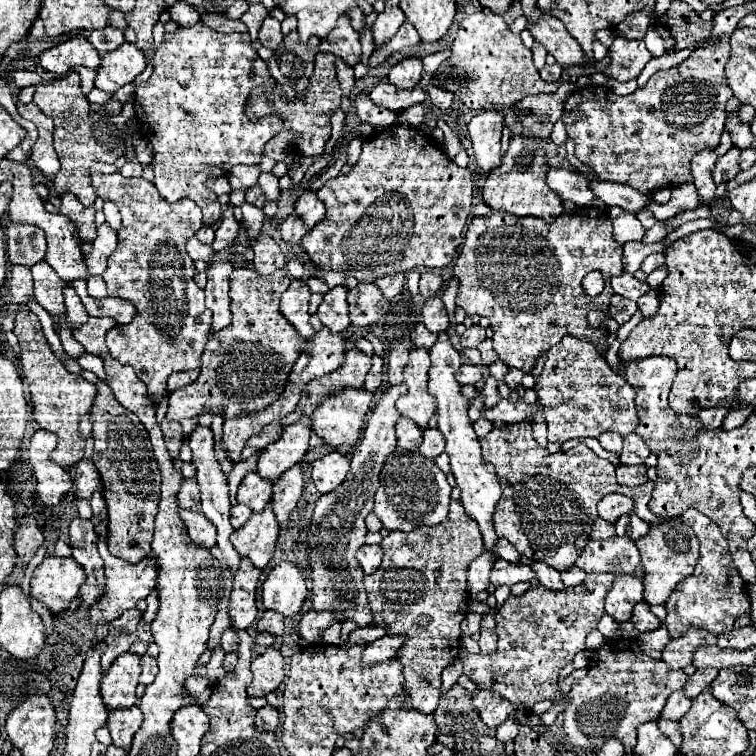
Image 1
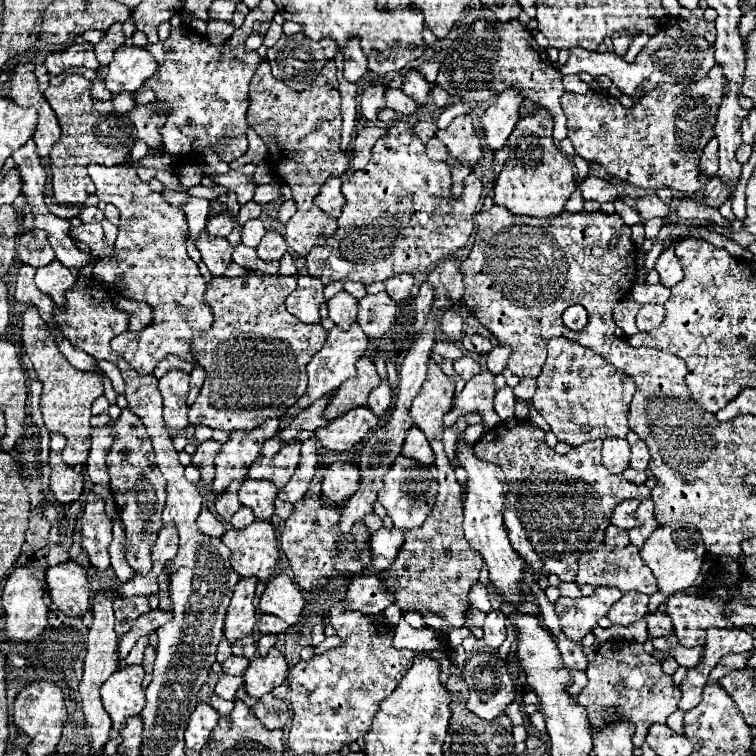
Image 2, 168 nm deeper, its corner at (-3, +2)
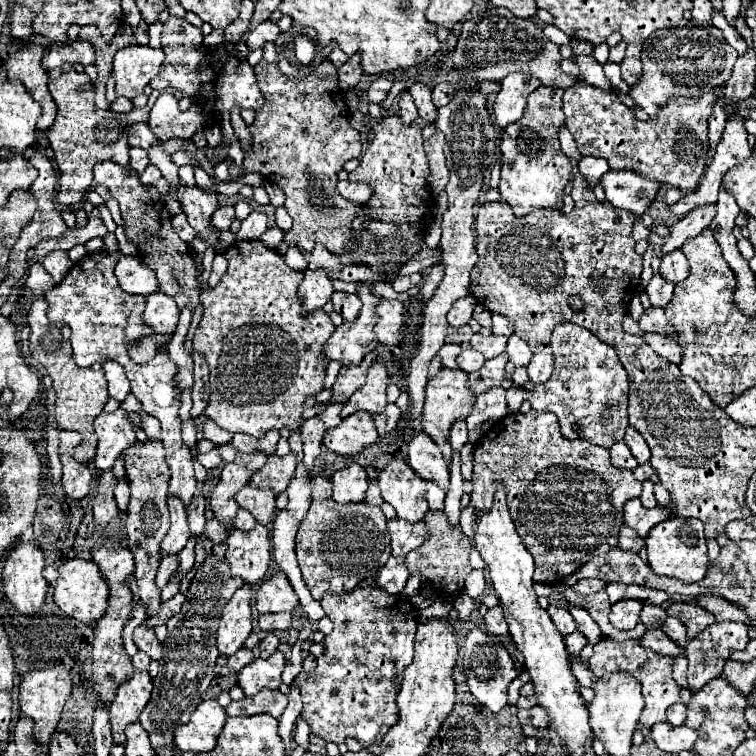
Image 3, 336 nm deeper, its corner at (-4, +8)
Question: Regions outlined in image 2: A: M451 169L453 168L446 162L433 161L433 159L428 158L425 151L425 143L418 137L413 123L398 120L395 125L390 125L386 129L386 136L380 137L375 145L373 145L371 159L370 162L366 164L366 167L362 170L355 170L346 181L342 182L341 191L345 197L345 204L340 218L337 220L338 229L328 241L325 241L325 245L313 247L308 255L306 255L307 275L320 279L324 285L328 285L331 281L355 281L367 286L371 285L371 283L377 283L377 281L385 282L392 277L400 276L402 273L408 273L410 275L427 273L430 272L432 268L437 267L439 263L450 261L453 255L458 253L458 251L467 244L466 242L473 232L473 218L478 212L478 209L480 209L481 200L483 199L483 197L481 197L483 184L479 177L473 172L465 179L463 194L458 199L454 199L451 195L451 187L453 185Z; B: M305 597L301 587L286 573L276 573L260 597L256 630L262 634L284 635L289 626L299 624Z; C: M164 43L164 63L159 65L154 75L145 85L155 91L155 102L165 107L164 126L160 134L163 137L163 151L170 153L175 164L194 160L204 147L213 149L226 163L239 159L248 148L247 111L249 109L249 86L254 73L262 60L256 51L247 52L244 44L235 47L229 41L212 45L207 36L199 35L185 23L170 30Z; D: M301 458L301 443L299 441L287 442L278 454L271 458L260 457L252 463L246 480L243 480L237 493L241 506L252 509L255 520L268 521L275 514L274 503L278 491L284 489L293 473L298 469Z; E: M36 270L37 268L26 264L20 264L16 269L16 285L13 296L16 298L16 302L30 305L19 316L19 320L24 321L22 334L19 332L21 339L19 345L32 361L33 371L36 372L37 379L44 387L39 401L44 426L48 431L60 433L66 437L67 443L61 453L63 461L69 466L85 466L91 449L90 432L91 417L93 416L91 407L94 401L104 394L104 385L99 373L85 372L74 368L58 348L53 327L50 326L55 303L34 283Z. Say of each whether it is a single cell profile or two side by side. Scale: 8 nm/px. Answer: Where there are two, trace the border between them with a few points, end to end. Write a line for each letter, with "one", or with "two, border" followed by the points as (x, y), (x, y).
A: one
B: two, border (258, 614), (275, 614), (289, 625)
C: one
D: two, border (247, 478), (267, 480), (279, 489)
E: two, border (30, 306), (35, 306), (41, 318), (49, 325)

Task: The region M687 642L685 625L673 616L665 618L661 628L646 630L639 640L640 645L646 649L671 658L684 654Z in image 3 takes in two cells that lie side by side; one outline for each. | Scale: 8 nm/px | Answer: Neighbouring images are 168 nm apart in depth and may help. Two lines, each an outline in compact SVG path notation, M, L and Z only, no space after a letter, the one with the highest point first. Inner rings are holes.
M668 616L665 618L664 623L661 624L661 630L677 645L682 648L686 647L686 643L688 642L686 628L676 617Z
M661 628L646 630L639 643L641 646L646 647L650 651L654 651L658 655L673 658L682 655L682 653L684 654L684 648L669 639Z

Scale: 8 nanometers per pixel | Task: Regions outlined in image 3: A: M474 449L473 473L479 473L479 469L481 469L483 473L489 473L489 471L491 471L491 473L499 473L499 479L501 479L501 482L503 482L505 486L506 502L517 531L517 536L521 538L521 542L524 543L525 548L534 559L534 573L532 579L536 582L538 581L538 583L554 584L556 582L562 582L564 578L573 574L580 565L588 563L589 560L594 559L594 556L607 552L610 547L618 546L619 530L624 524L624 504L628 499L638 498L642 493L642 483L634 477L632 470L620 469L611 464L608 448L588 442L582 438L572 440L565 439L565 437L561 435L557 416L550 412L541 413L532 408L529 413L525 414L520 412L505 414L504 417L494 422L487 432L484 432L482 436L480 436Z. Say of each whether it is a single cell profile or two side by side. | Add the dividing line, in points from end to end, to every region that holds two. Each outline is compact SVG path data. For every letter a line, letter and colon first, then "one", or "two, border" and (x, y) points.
A: one

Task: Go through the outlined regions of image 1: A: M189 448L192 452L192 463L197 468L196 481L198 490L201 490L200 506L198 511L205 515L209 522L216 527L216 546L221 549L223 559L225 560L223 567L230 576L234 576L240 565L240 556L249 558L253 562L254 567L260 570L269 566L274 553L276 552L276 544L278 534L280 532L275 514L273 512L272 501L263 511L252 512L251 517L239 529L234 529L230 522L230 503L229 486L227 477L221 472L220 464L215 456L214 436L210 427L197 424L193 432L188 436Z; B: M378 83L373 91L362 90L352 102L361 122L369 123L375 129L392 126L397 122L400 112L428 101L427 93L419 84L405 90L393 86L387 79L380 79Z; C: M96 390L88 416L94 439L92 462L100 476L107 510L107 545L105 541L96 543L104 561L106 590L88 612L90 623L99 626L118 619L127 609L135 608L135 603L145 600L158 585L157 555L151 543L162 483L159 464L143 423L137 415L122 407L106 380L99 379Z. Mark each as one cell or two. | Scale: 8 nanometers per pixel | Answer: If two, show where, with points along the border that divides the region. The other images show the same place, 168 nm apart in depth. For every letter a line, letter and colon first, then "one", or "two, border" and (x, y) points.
A: two, border (235, 529), (230, 535), (229, 540), (240, 555)
B: two, border (367, 91), (367, 95), (374, 102), (398, 113)
C: two, border (107, 545), (112, 554), (123, 560), (137, 561), (150, 558), (156, 561)

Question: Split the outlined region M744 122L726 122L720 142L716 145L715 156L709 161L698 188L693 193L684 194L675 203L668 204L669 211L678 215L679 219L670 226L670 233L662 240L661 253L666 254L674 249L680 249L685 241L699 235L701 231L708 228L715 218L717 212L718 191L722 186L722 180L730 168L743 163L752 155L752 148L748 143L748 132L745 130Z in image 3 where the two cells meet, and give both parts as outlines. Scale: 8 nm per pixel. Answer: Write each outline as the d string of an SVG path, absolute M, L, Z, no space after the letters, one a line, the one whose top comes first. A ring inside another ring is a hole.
M726 122L720 142L715 148L715 156L707 164L698 188L693 193L684 194L675 203L668 204L669 211L684 217L697 206L717 202L725 173L752 155L745 128L744 122Z
M710 203L695 207L684 217L679 217L675 224L670 226L670 233L662 240L661 253L666 254L674 249L680 249L685 241L699 235L708 228L715 218L717 204Z

